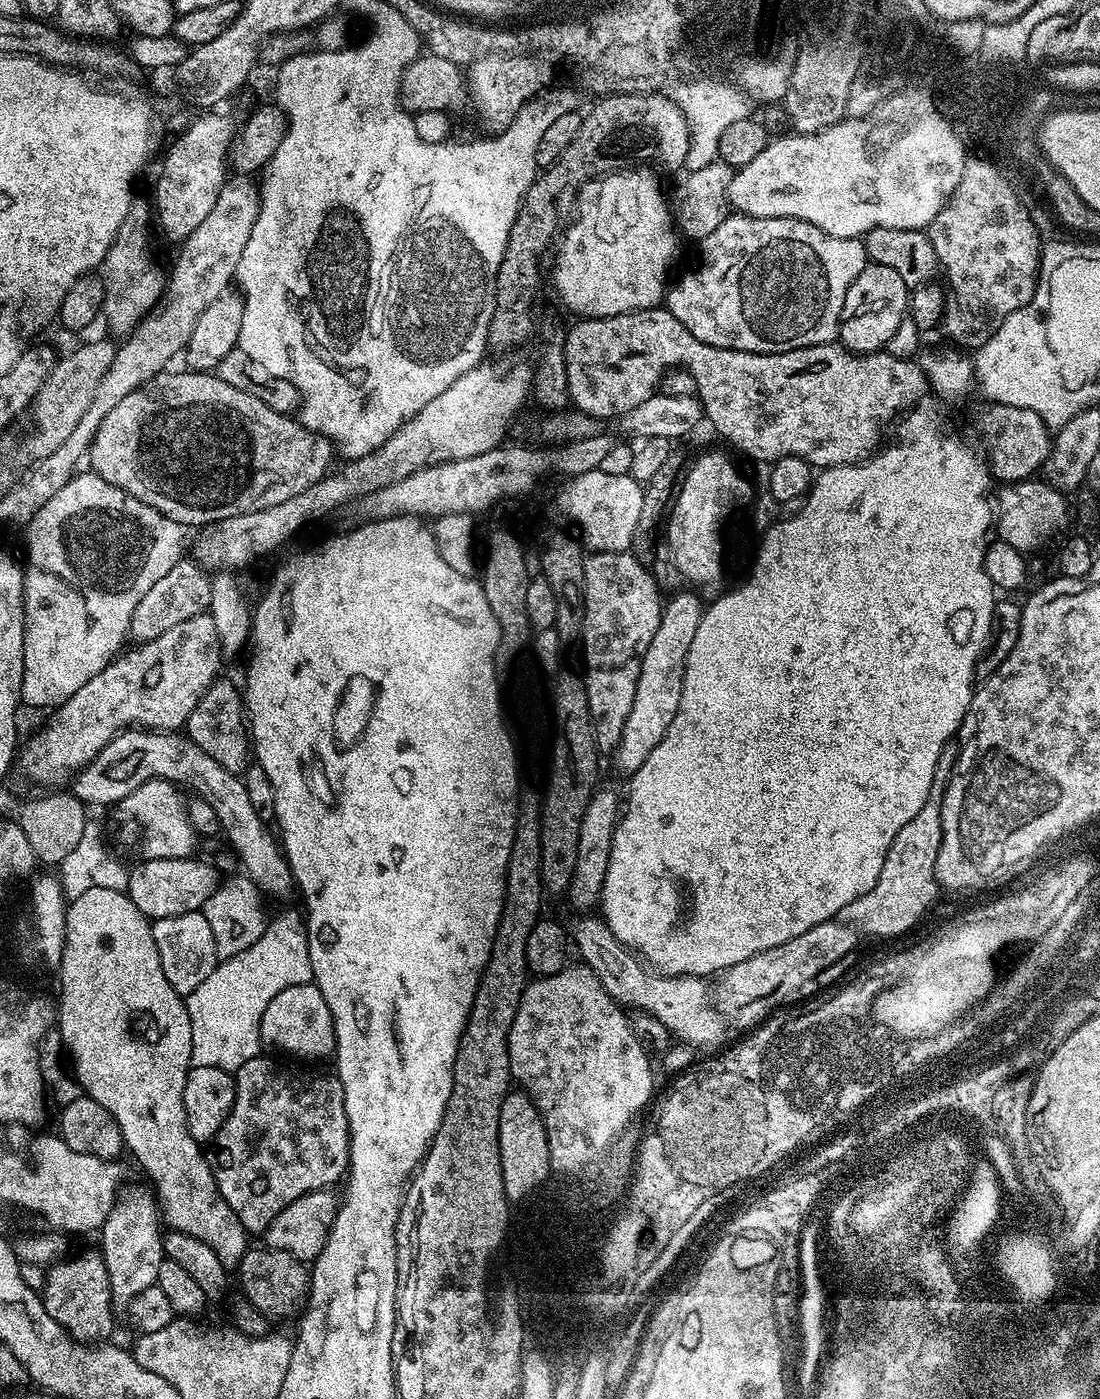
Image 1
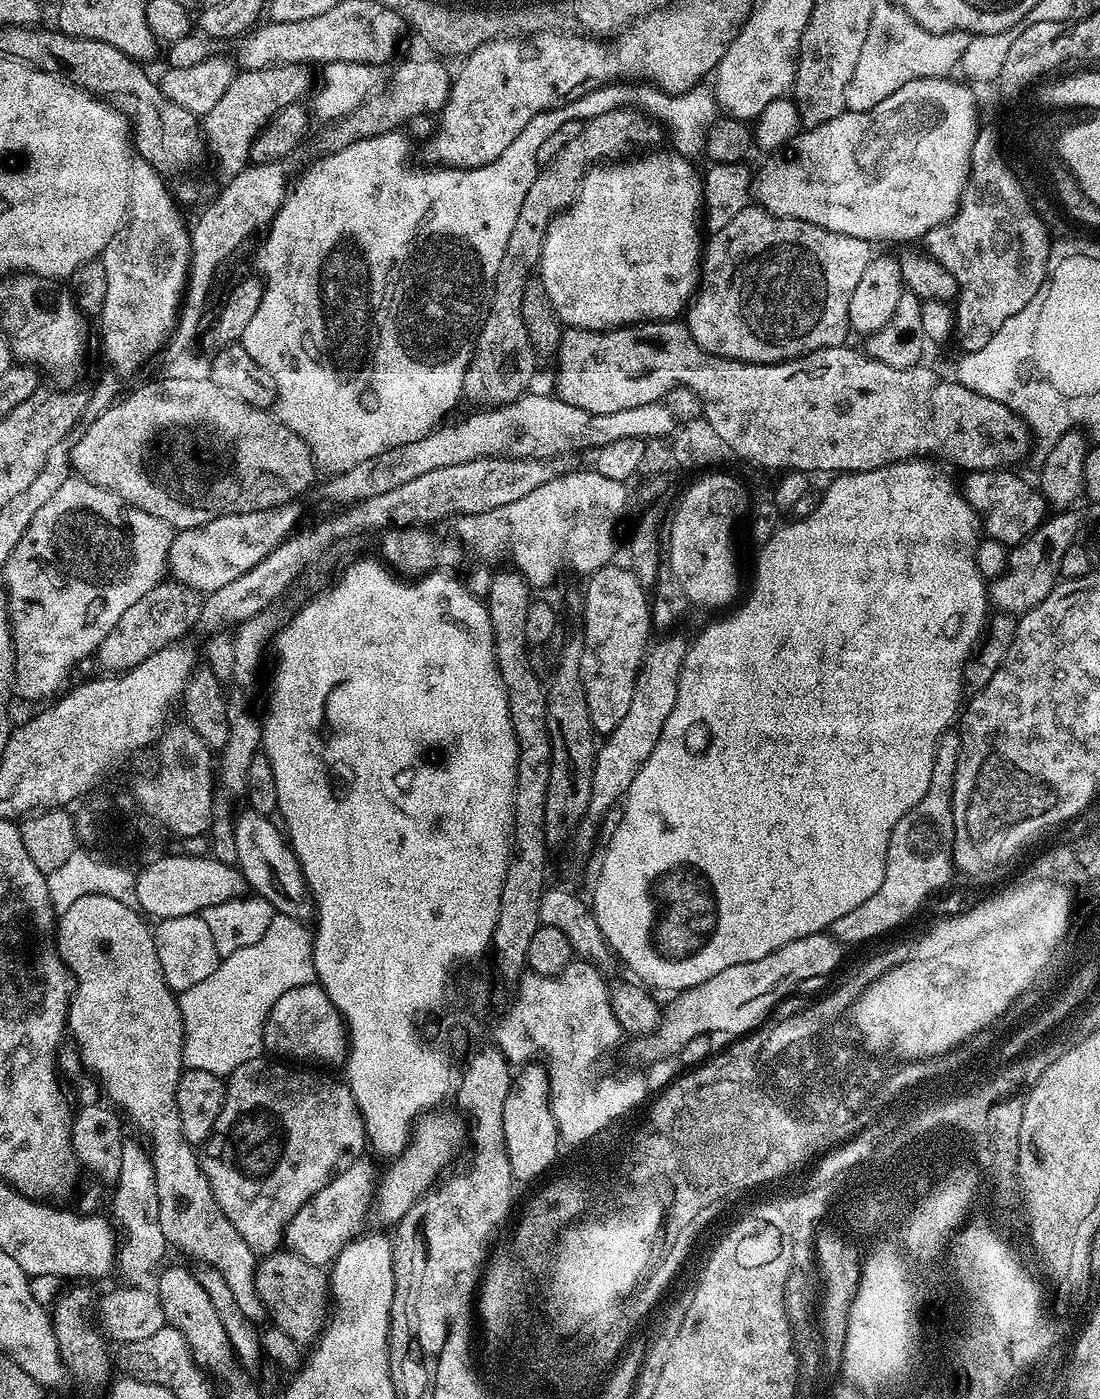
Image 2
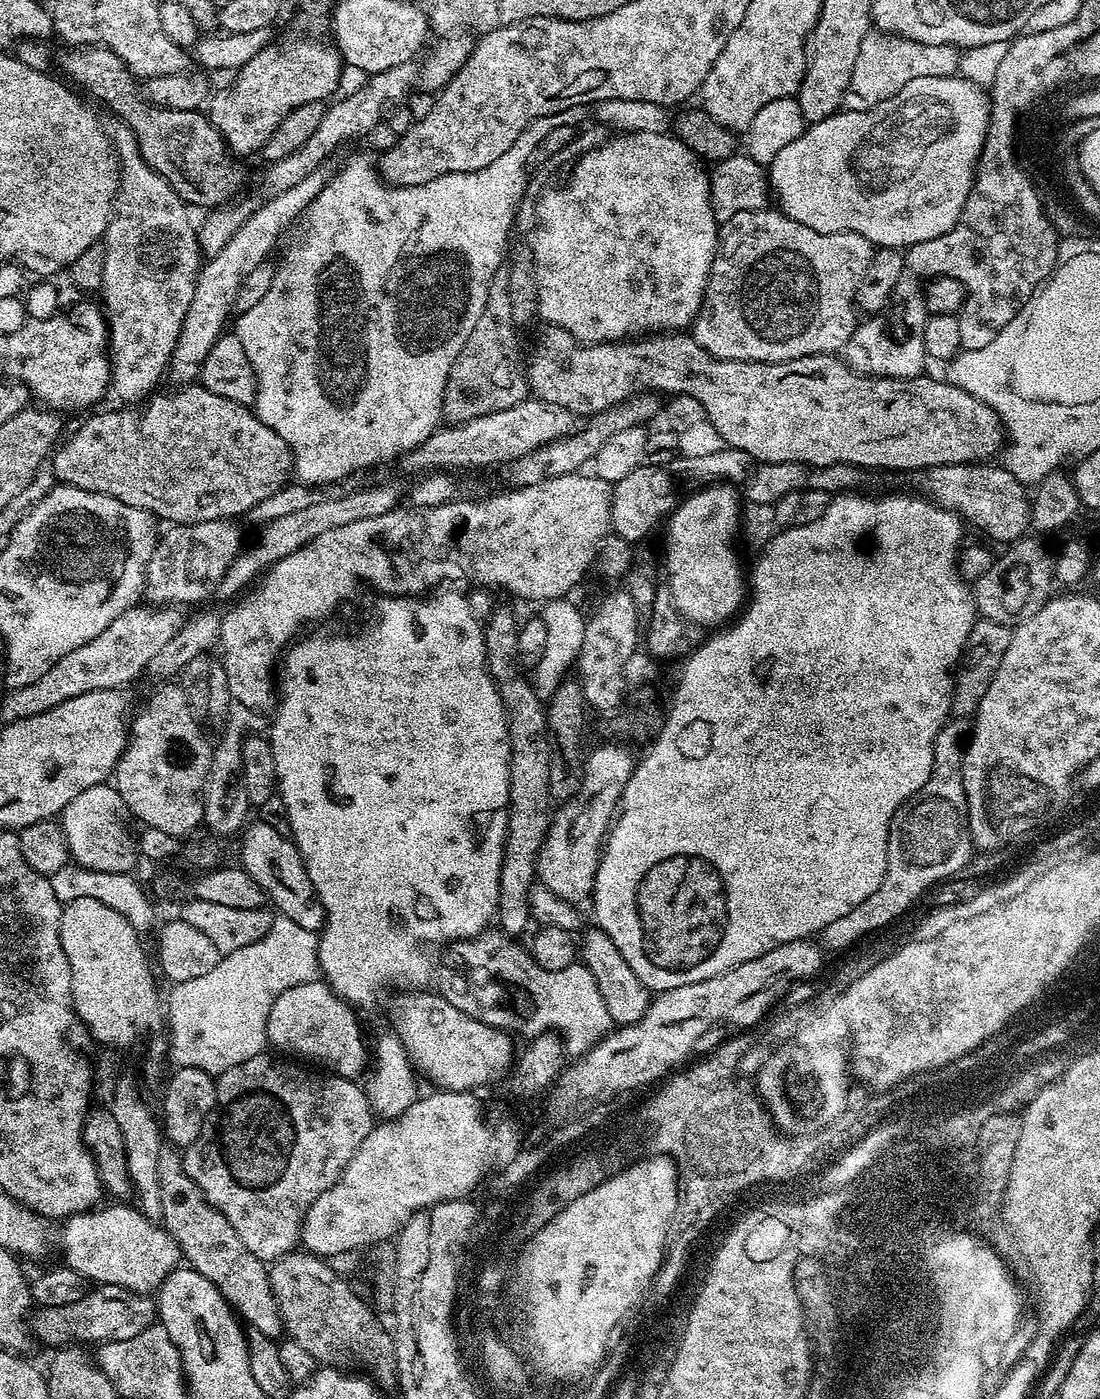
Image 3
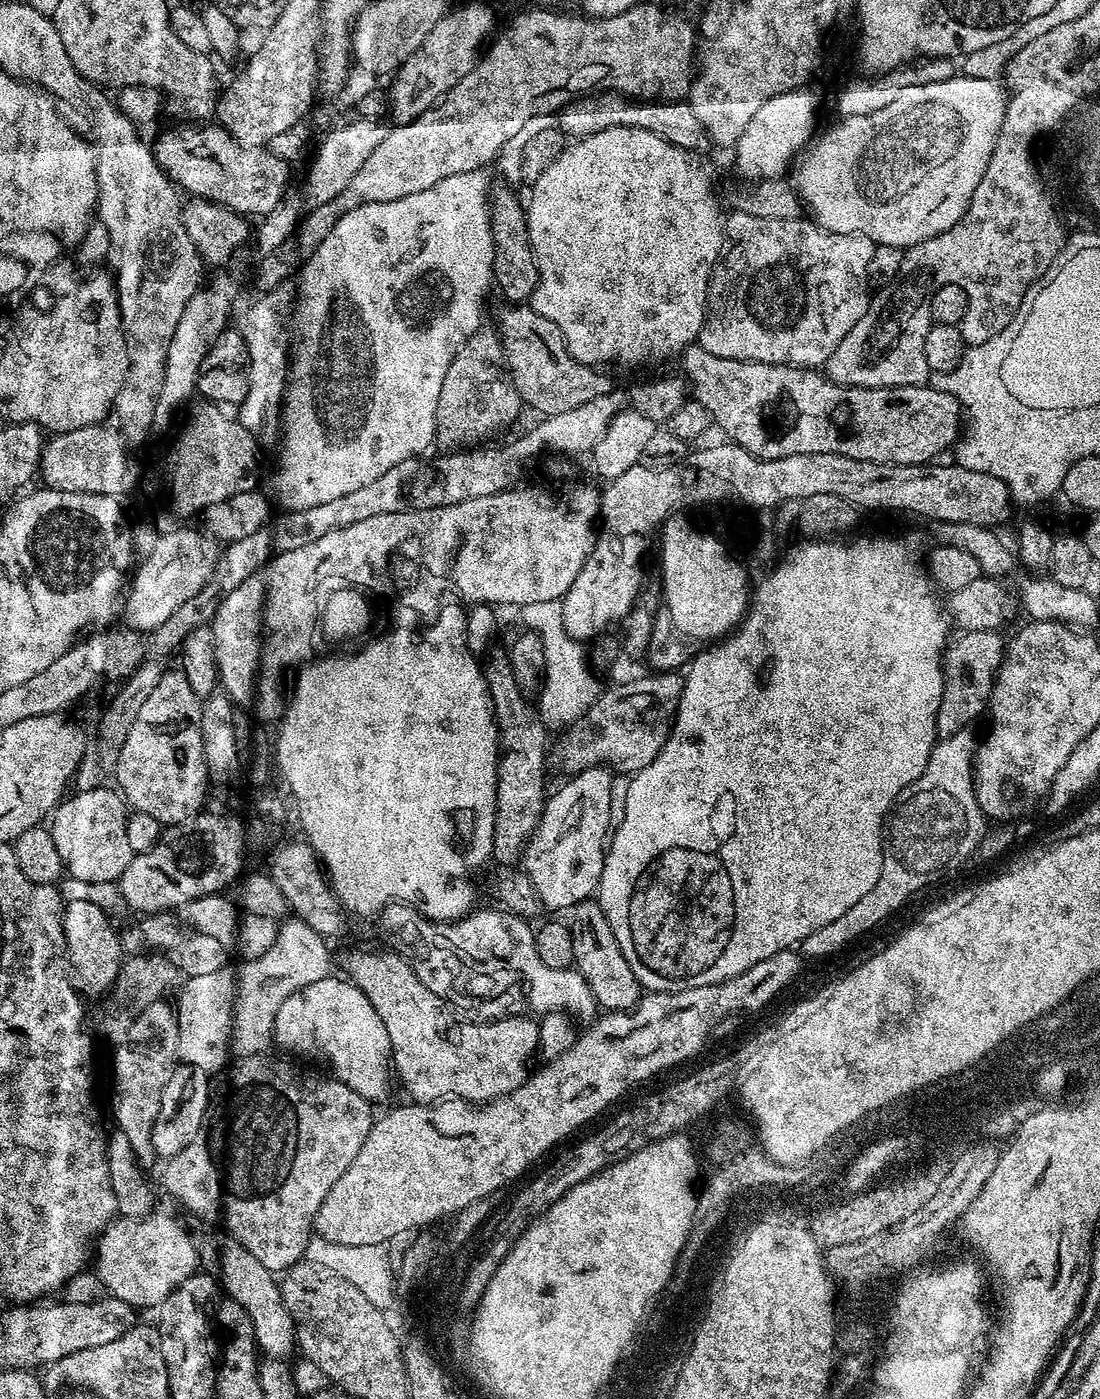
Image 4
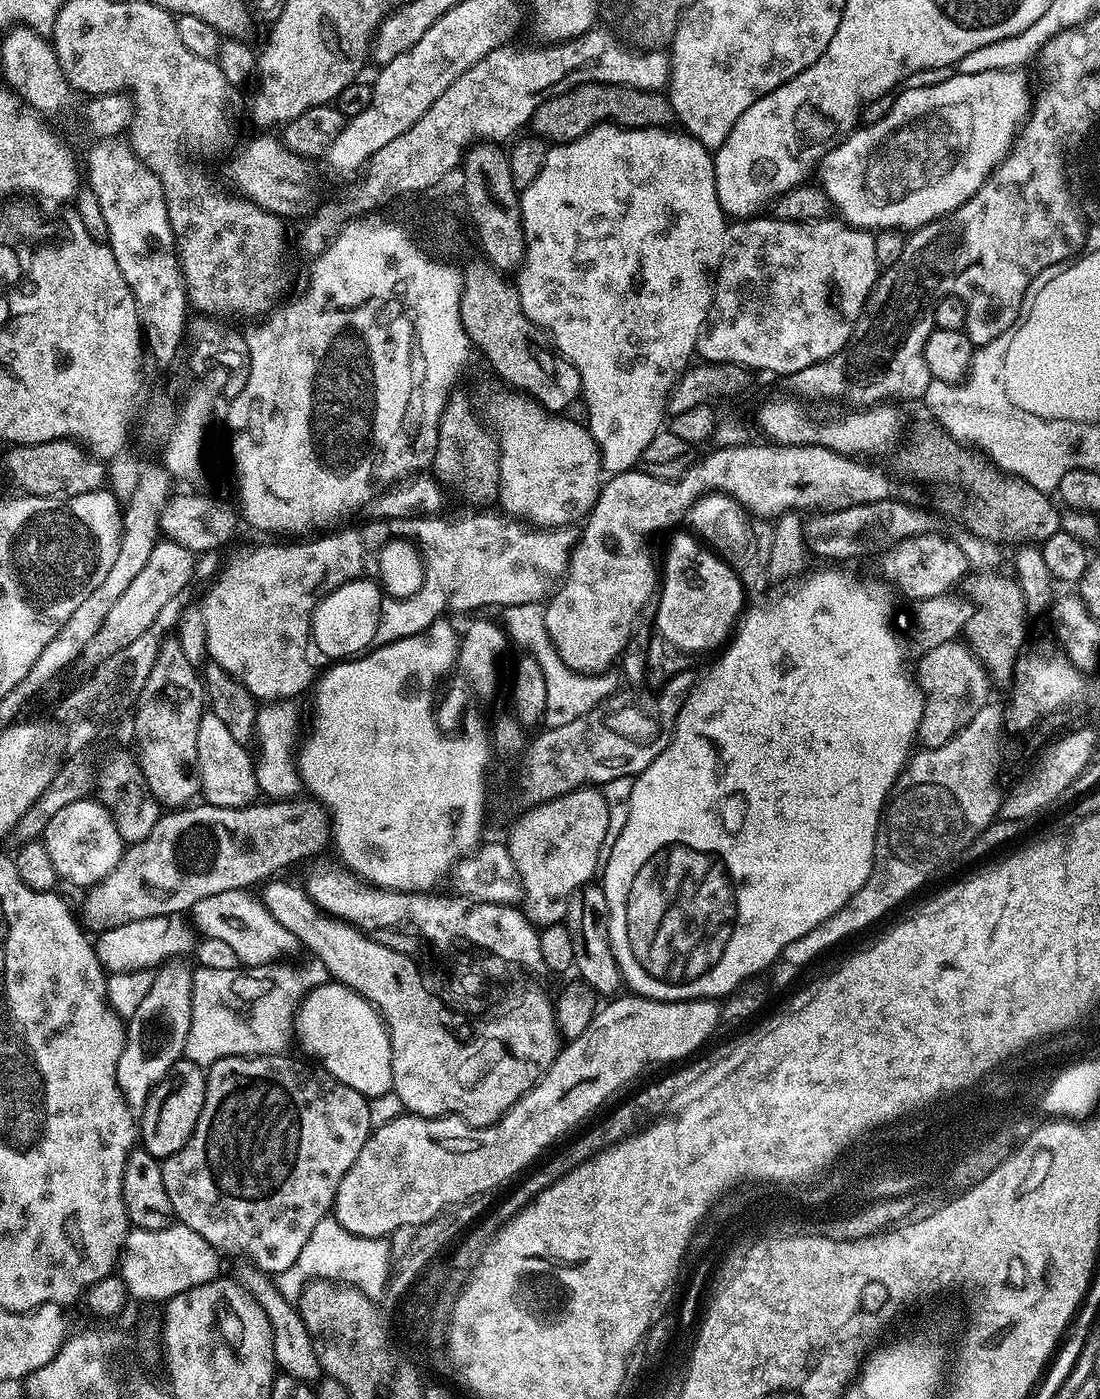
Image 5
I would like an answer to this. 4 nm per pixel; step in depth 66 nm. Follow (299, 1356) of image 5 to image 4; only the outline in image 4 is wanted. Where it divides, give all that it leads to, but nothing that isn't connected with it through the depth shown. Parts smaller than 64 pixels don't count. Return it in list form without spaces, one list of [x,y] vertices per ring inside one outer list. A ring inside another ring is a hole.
[[[212,1230],[209,1236],[199,1237],[198,1264],[209,1276],[216,1277],[216,1283],[224,1289],[228,1299],[238,1302],[254,1326],[257,1349],[267,1359],[288,1360],[291,1352],[297,1351],[294,1318],[283,1302],[277,1277],[246,1246],[242,1246],[223,1230]]]

